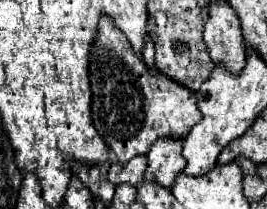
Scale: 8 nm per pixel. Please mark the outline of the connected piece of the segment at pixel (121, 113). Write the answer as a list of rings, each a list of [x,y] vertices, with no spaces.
[[[107,16],[99,20],[99,36],[91,48],[89,74],[91,74],[91,90],[93,90],[93,102],[91,102],[93,124],[119,162],[129,162],[135,156],[145,156],[159,138],[185,138],[191,126],[199,124],[201,114],[199,108],[195,106],[195,94],[191,94],[187,88],[179,86],[177,82],[167,80],[163,74],[151,74],[145,62],[133,54],[133,48],[125,38],[125,34],[117,30],[111,18]]]

